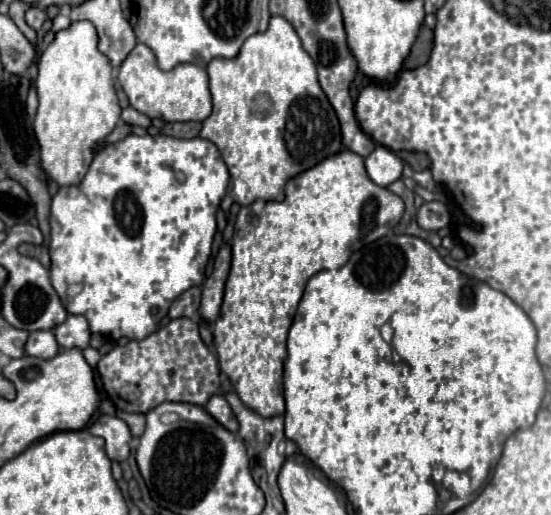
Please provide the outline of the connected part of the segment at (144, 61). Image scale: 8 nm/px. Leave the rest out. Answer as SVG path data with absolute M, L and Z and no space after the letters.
M136 44L120 66L118 82L130 98L130 106L148 118L162 118L164 122L204 122L212 112L212 98L208 90L208 74L196 64L180 64L164 72L156 64L154 52L146 44Z

